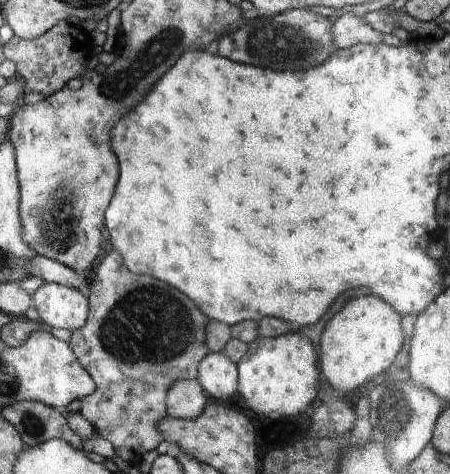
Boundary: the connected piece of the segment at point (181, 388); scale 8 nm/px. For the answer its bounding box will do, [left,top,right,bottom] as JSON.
[164,380,208,419]

